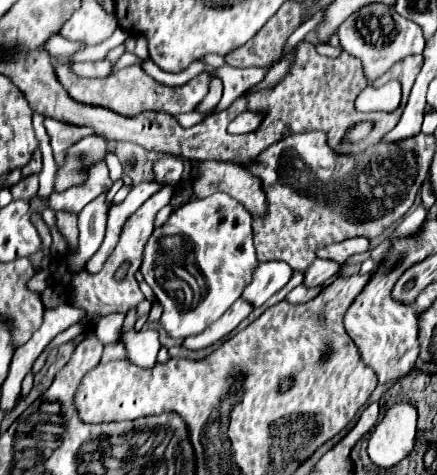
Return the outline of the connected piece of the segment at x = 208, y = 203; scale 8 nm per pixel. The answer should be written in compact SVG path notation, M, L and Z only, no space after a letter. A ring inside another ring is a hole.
M214 193L206 199L188 201L152 233L140 273L164 309L162 327L170 337L182 341L220 319L242 295L256 267L250 211L230 195Z

